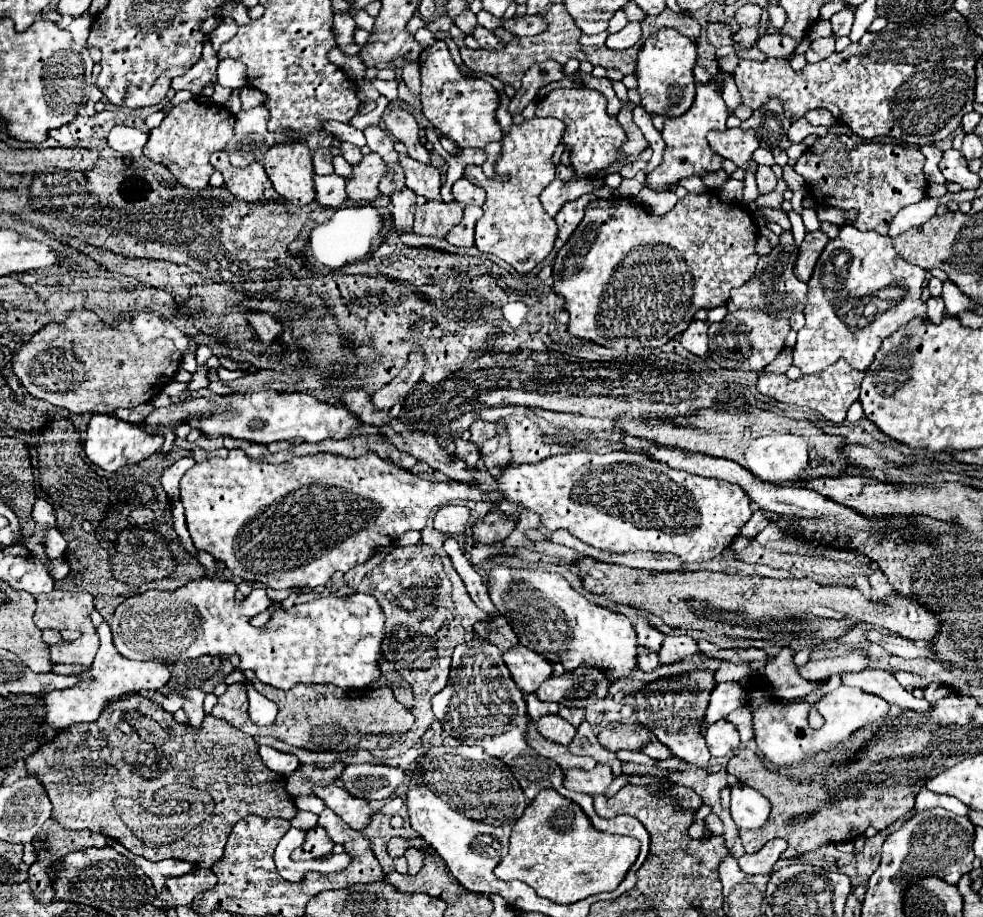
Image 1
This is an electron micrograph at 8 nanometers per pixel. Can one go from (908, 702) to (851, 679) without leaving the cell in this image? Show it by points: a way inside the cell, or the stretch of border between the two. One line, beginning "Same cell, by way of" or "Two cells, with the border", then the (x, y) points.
Same cell, by way of (880, 685)

